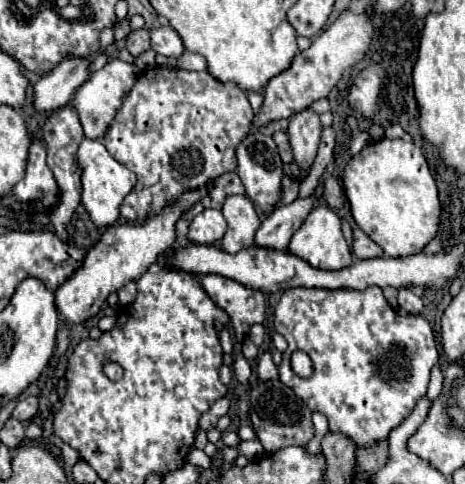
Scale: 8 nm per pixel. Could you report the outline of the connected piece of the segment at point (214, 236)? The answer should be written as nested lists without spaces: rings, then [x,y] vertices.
[[[203,210],[189,224],[187,238],[195,244],[215,244],[223,238],[227,230],[227,222],[221,210]]]

